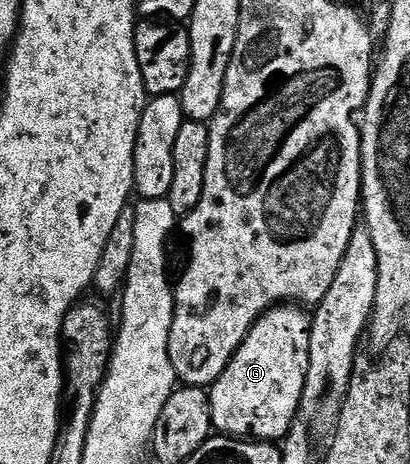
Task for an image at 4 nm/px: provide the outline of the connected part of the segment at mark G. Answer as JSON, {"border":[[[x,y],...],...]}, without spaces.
{"border":[[[278,306],[264,312],[258,320],[251,326],[251,330],[247,334],[247,338],[243,338],[243,342],[239,346],[239,350],[235,350],[235,354],[231,358],[231,362],[223,370],[223,374],[219,374],[219,378],[208,389],[209,393],[209,413],[213,419],[213,427],[218,433],[224,434],[230,438],[248,438],[253,442],[281,442],[289,435],[293,419],[297,417],[297,411],[301,409],[301,399],[303,398],[303,386],[307,382],[307,370],[309,369],[309,325],[311,316],[304,307],[301,306]]]}

